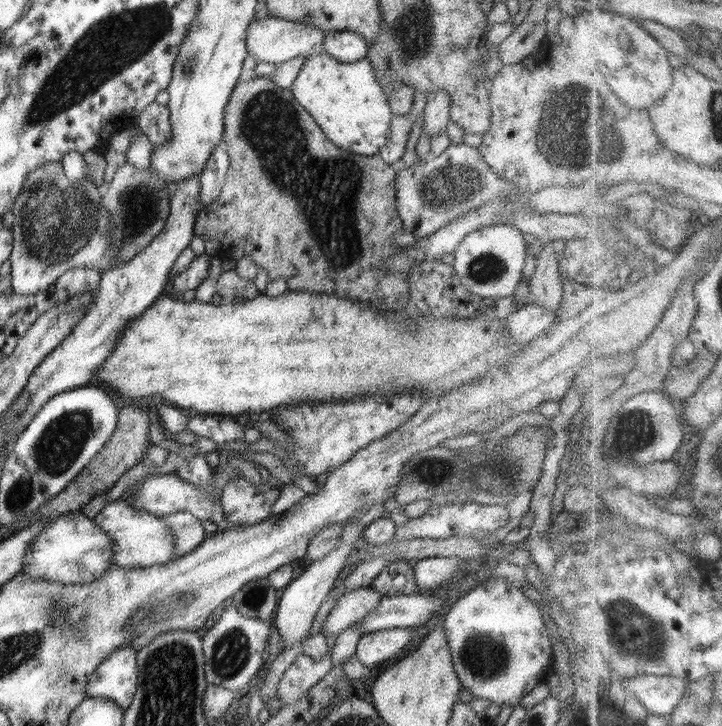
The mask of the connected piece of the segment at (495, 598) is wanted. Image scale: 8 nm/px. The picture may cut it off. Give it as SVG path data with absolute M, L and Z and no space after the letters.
M489 575L484 584L478 584L446 609L443 631L452 657L451 665L458 674L460 685L470 691L474 699L486 698L501 708L517 707L534 686L550 682L552 667L560 662L553 655L551 627L538 607L535 601L526 596L525 589L499 575Z

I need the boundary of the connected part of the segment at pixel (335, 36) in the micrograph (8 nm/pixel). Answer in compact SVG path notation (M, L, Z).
M325 31L324 44L320 52L327 53L343 63L367 59L368 41L354 31Z

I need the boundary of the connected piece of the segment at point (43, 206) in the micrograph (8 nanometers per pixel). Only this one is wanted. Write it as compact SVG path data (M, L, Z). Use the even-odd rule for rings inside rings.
M61 161L51 162L34 169L26 177L26 184L16 198L13 207L13 249L9 258L11 264L11 287L13 292L32 295L48 290L64 272L74 268L93 268L105 271L113 266L118 249L111 247L111 218L104 206L102 191L88 180L78 184L65 175Z

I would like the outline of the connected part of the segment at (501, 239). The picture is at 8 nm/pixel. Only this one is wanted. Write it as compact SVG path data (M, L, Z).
M494 224L469 232L454 254L454 270L462 284L470 292L485 299L497 299L514 294L522 278L524 258L526 258L526 241L517 228L508 224Z

